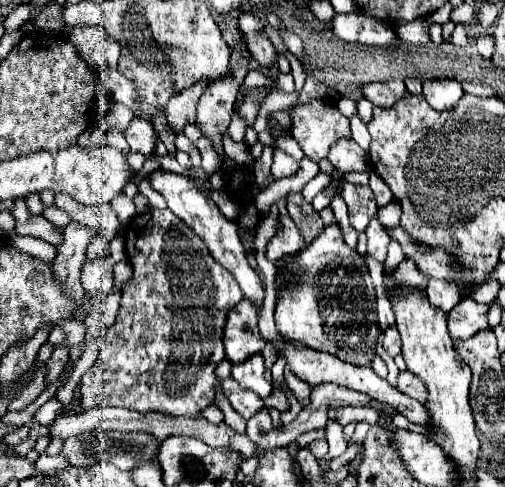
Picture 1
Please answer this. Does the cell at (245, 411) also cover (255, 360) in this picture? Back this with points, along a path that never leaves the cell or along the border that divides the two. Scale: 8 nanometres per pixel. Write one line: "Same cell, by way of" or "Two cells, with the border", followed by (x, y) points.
Two cells, with the border (231, 376), (240, 387), (255, 391), (263, 400)

